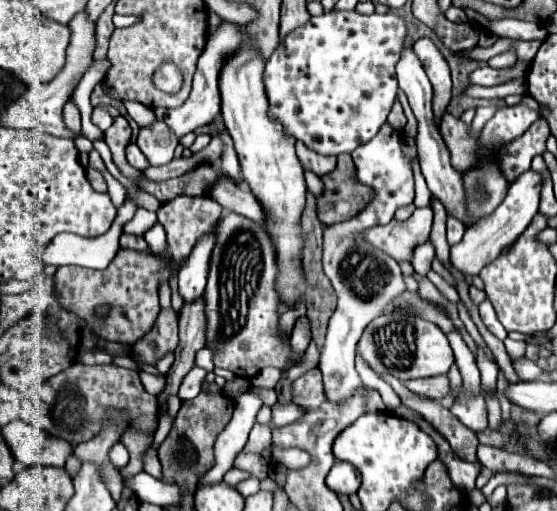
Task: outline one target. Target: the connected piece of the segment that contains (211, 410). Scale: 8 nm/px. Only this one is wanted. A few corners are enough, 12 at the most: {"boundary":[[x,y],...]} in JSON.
{"boundary":[[201,392],[183,402],[159,446],[163,482],[195,490],[233,400]]}

